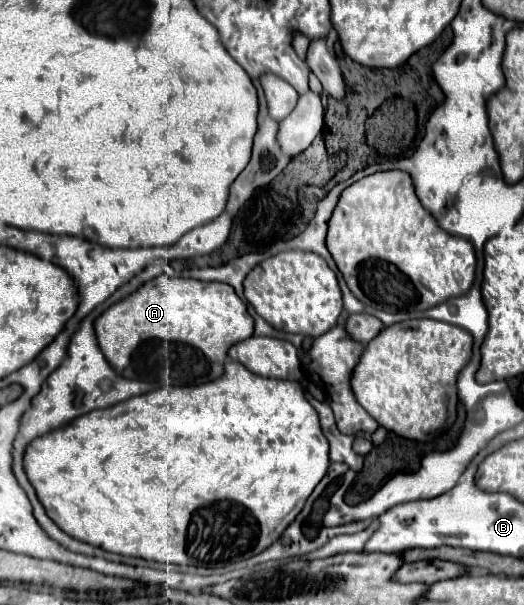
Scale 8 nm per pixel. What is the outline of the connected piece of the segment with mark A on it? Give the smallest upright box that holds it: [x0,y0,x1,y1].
[95,274,255,386]

